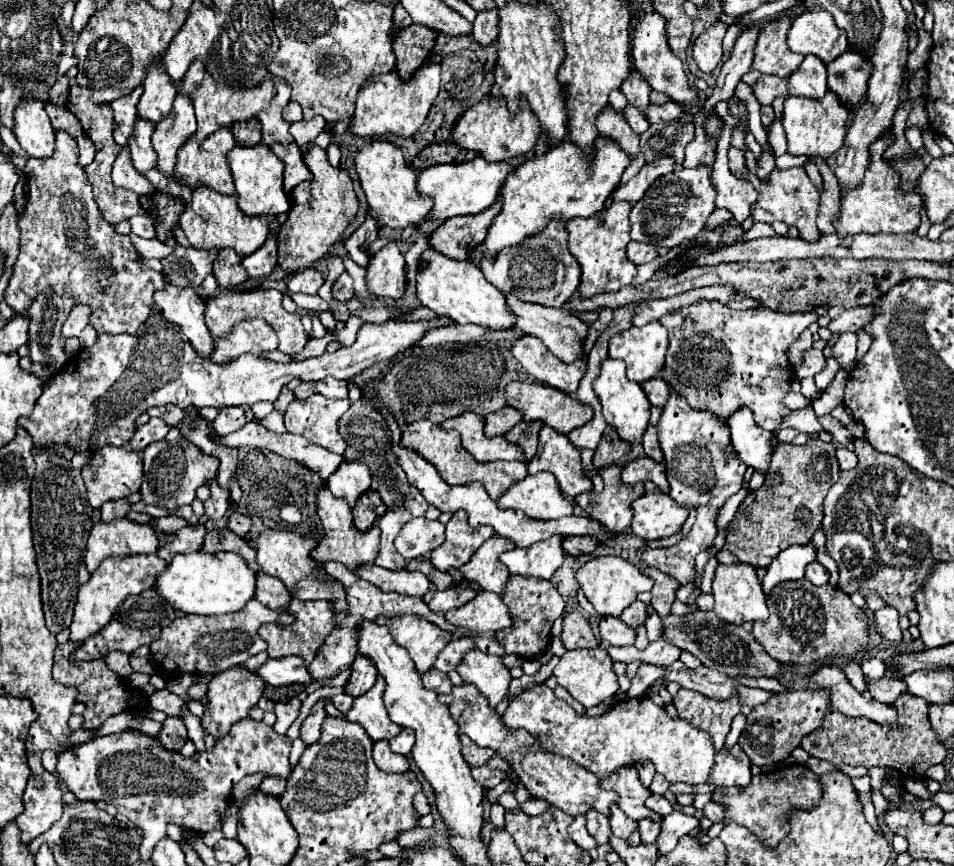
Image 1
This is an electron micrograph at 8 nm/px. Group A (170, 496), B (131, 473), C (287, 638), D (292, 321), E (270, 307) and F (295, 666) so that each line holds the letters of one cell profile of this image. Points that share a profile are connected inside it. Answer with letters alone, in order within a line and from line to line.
A
B
C
D E
F

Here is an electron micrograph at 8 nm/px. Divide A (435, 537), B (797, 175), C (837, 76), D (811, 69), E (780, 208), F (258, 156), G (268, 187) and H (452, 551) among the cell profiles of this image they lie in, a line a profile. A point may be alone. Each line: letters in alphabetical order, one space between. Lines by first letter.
A
B E
C
D
F G
H

